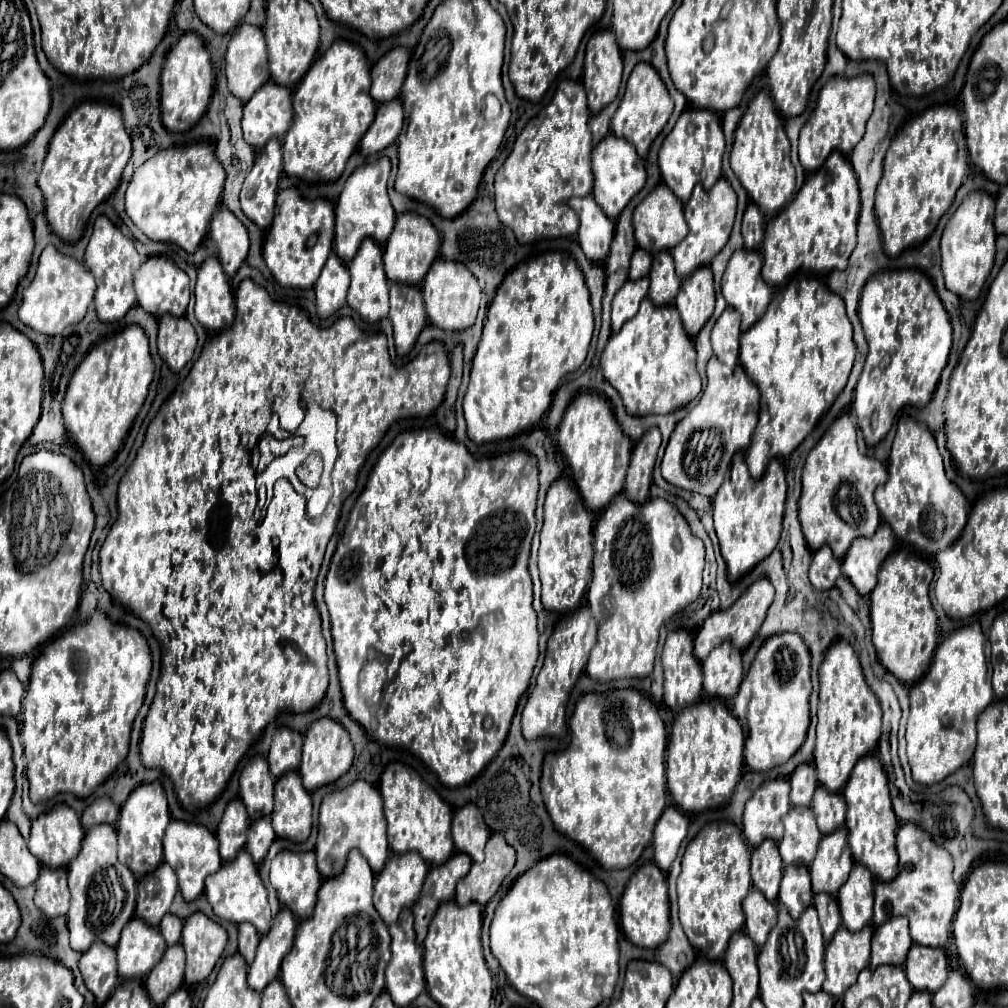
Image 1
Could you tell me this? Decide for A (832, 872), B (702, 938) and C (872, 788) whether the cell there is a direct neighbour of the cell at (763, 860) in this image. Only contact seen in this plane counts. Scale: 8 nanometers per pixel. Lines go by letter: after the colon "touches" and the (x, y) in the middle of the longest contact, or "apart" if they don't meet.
A: apart
B: touches (749, 868)
C: apart

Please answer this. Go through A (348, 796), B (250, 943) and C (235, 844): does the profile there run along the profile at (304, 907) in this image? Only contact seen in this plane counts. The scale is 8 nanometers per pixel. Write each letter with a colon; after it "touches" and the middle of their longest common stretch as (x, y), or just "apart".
A: touches (316, 865)
B: apart
C: apart

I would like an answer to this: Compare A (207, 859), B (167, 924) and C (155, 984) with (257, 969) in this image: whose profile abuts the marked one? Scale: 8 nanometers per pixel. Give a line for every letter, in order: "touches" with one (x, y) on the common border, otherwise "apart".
A: apart
B: apart
C: apart

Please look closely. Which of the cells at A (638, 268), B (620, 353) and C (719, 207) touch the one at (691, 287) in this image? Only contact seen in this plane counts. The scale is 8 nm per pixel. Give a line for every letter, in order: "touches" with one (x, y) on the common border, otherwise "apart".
A: apart
B: touches (681, 321)
C: touches (694, 270)

